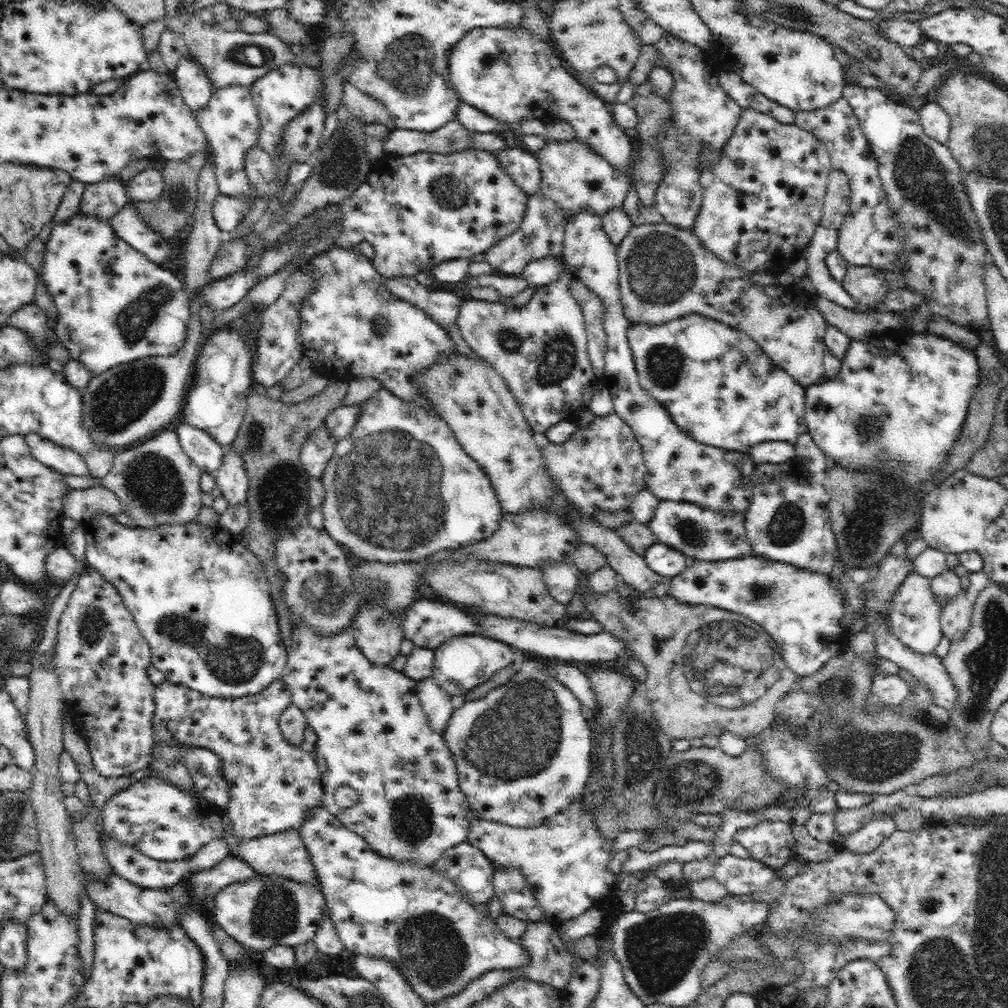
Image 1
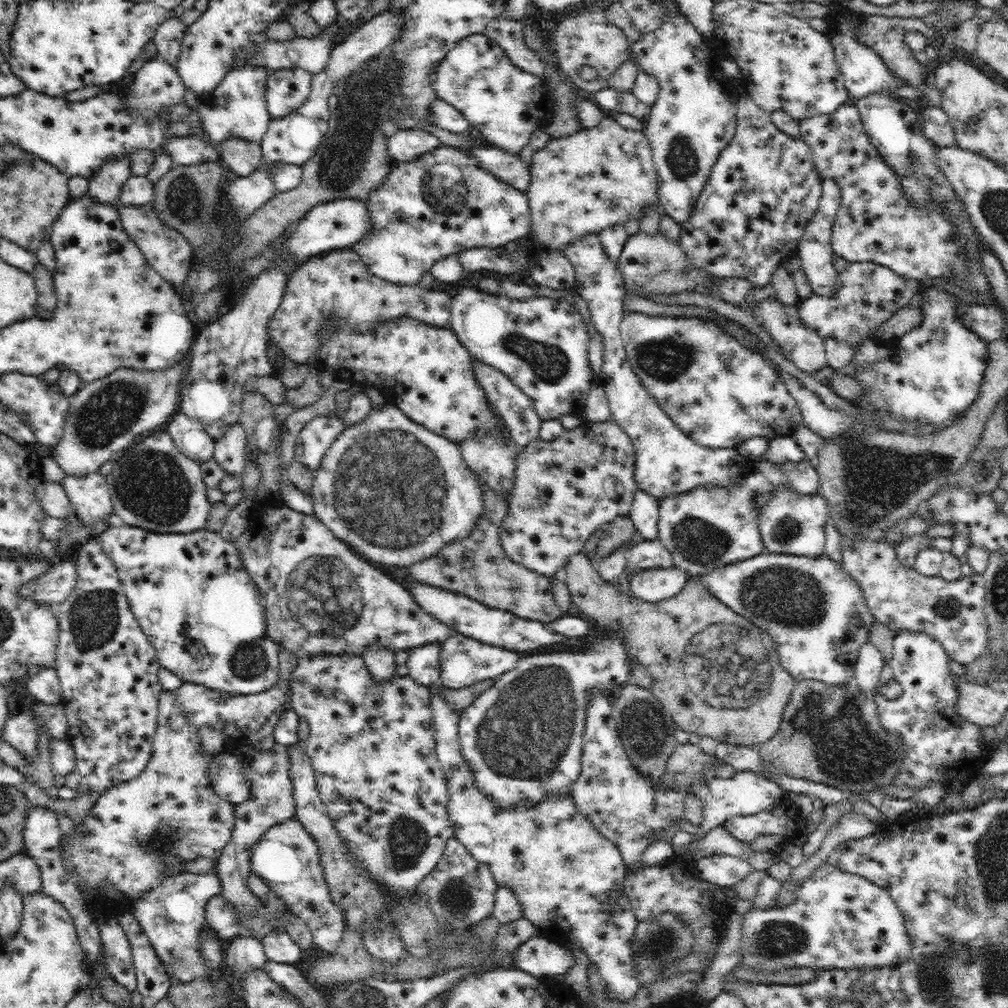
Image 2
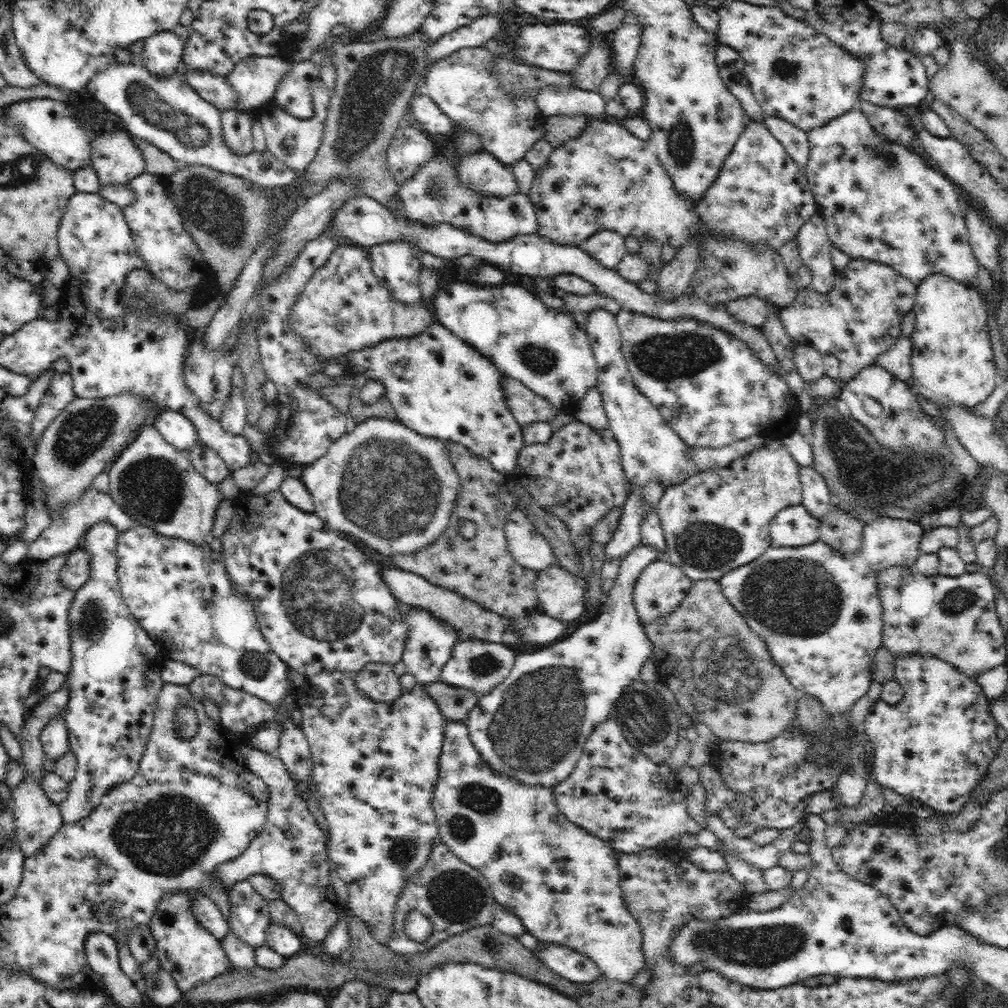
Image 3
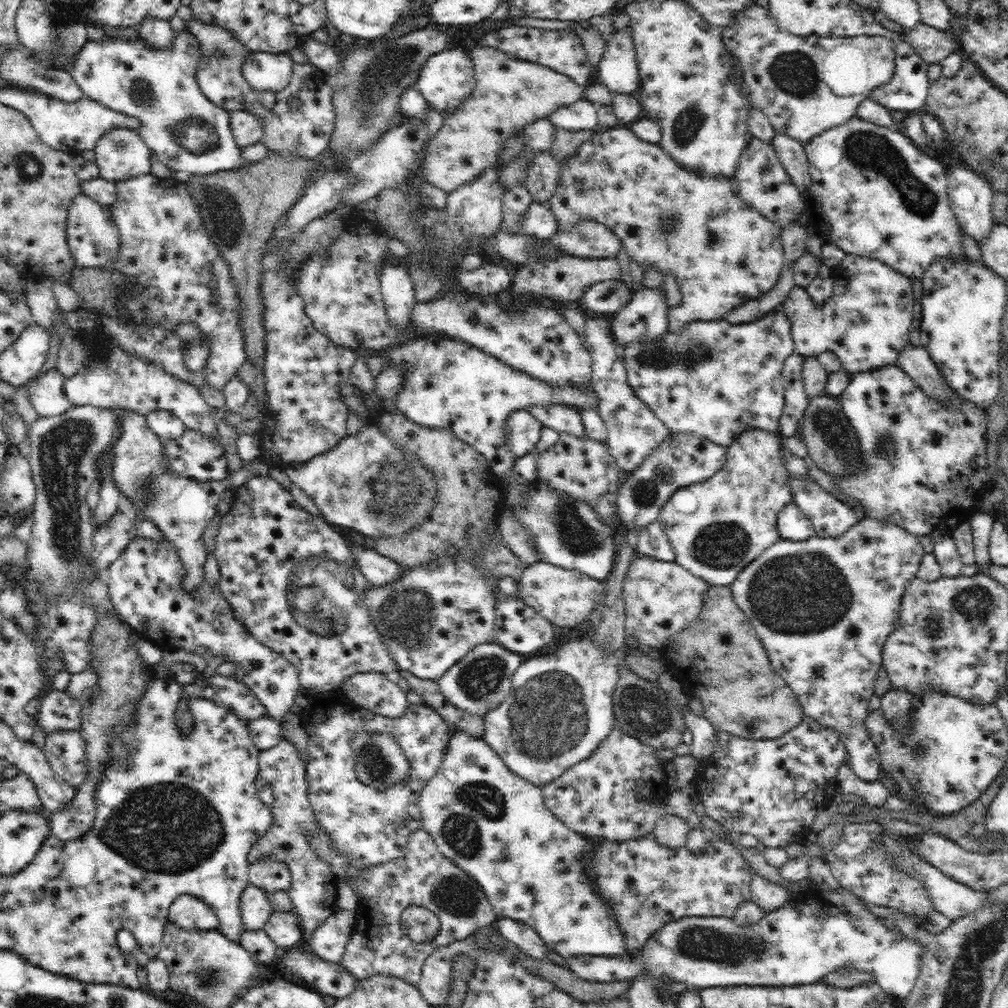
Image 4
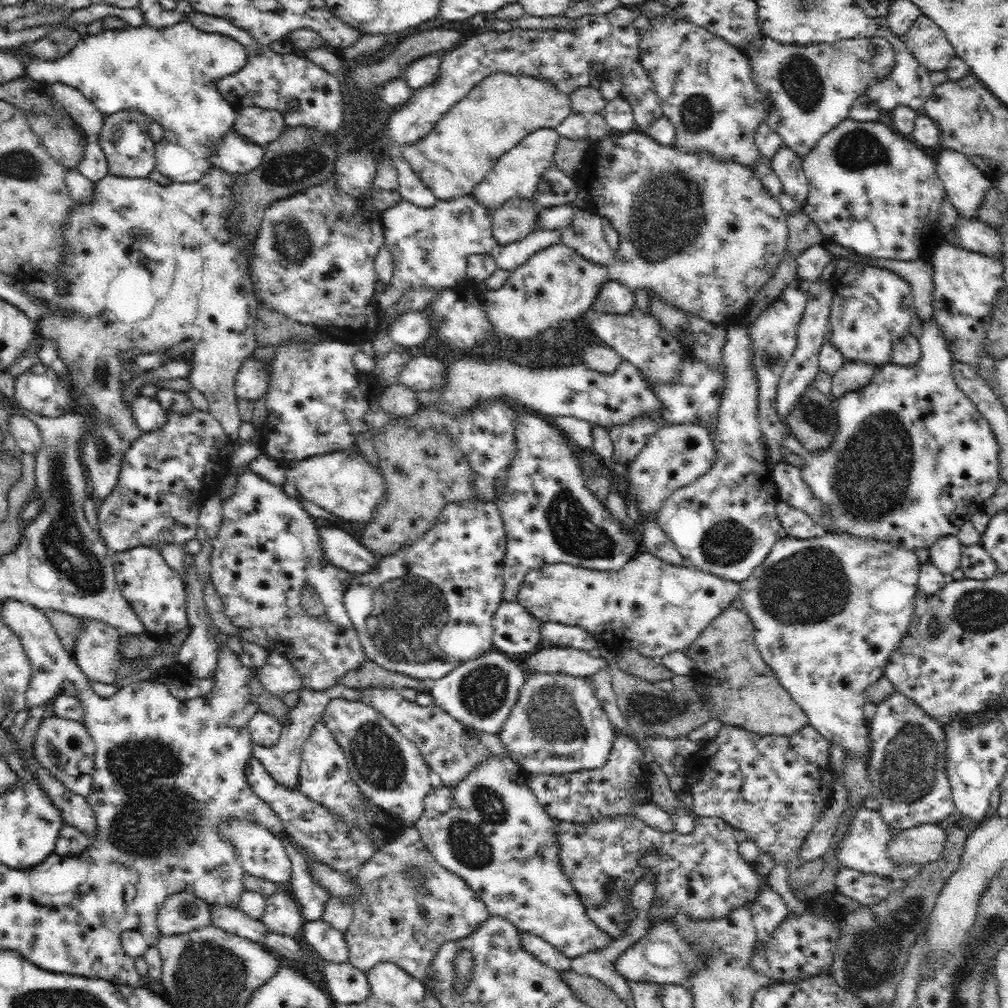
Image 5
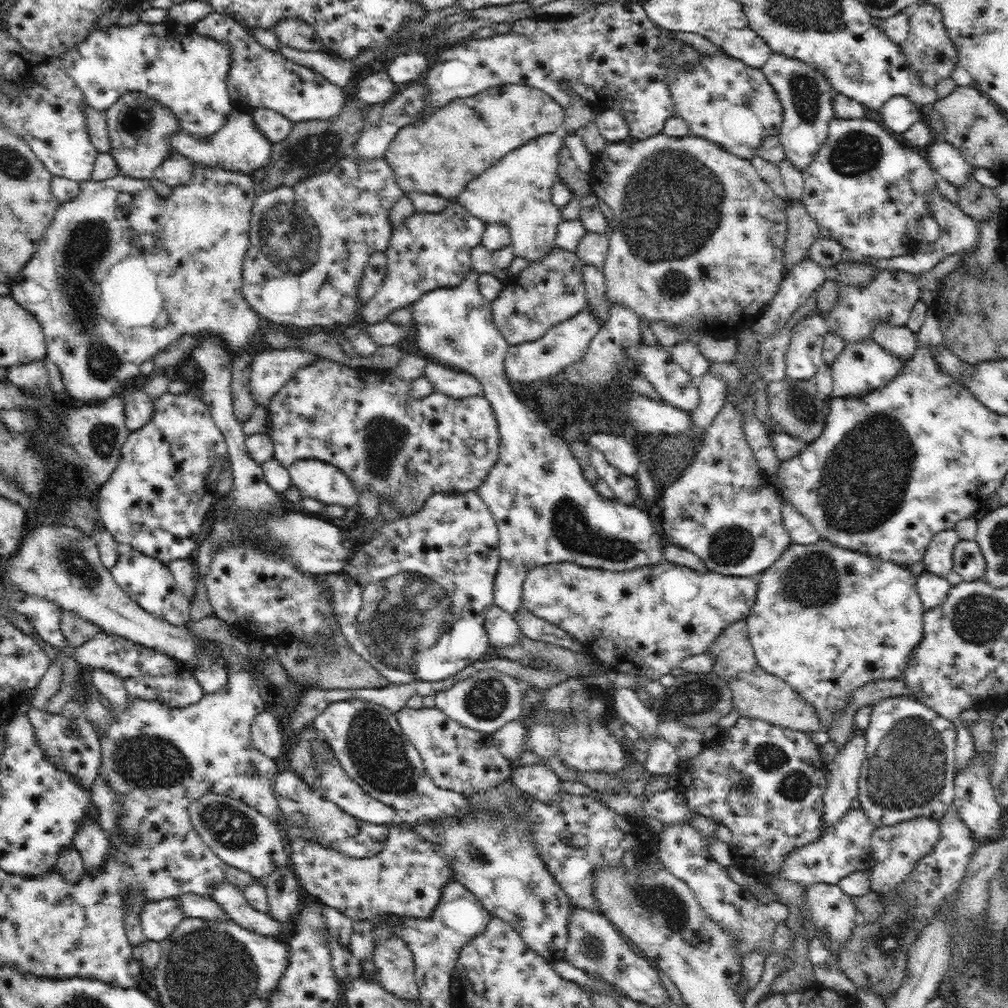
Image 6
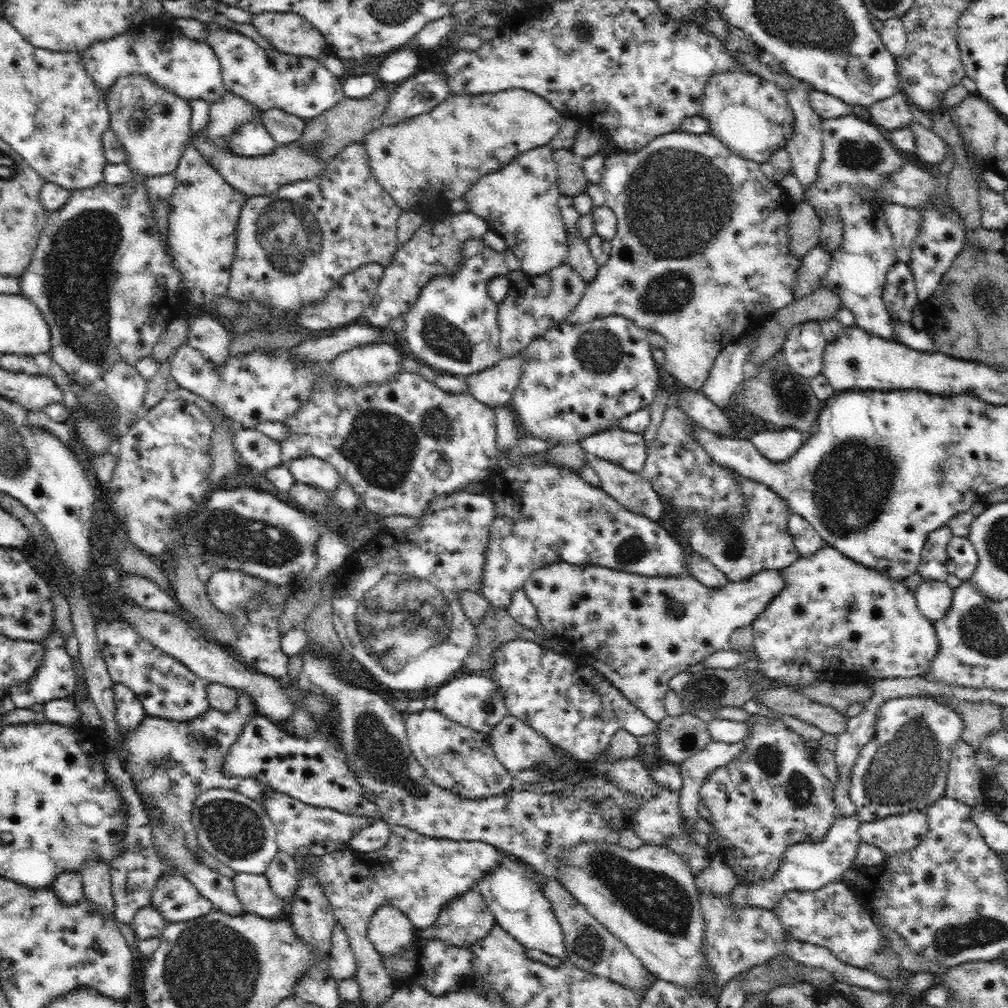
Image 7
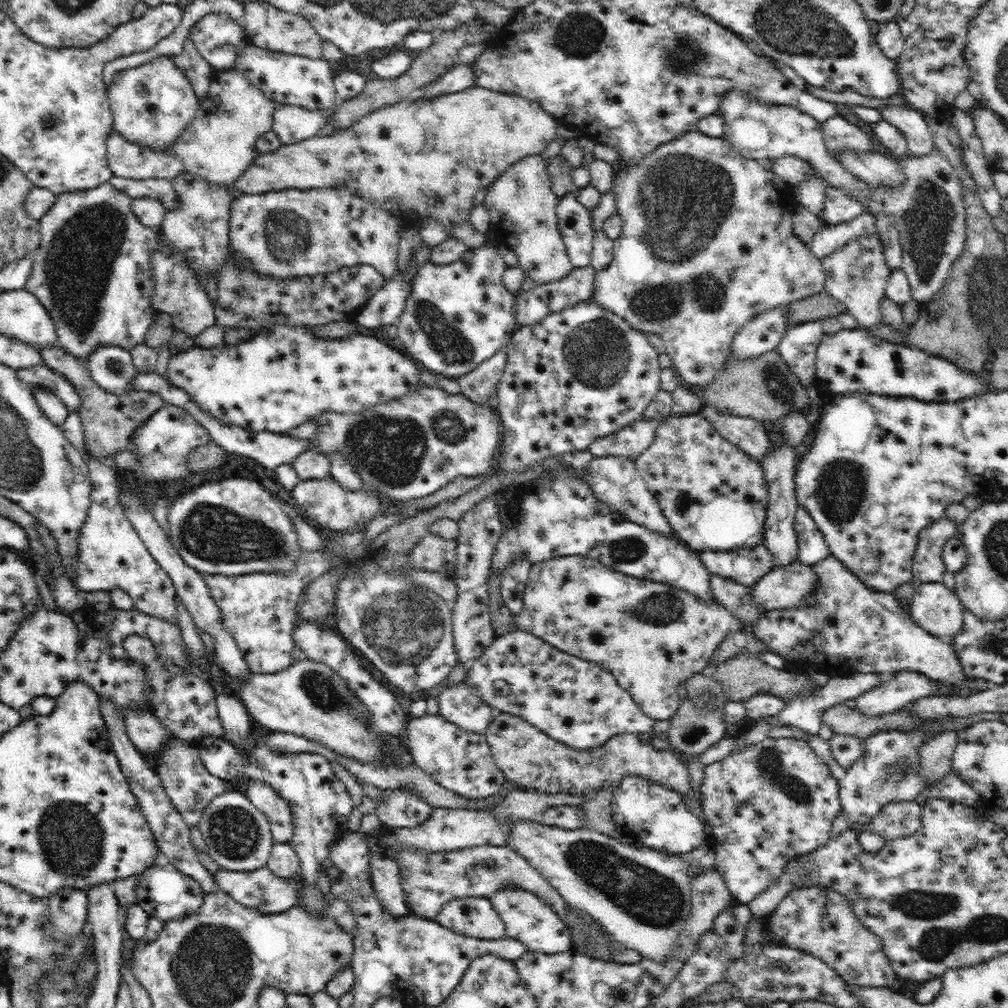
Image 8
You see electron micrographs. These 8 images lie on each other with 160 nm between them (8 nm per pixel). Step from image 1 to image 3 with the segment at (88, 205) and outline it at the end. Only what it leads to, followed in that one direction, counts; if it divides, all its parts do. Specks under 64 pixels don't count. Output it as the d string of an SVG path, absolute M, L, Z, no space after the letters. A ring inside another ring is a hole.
M116 131L112 133L97 133L94 142L91 144L91 165L98 175L100 186L109 184L126 184L146 168L146 161L142 151L132 142L132 136L126 131Z

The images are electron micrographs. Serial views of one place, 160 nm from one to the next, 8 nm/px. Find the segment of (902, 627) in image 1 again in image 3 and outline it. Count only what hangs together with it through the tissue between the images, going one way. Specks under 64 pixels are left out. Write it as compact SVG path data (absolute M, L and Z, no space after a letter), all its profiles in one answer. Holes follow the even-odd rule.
M931 654L896 656L894 668L894 680L902 685L904 698L898 704L875 700L868 708L863 727L864 737L874 752L874 780L901 796L920 801L934 812L955 814L969 804L972 790L981 784L1000 748L996 719L988 711L987 696L975 679Z

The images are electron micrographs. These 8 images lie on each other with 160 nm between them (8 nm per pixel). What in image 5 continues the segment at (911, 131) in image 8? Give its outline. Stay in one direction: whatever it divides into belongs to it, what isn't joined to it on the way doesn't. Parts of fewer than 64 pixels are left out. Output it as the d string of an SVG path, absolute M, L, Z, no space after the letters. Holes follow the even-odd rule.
M952 149L939 154L937 173L945 186L946 197L958 214L976 219L980 203L993 181L986 178L966 155Z

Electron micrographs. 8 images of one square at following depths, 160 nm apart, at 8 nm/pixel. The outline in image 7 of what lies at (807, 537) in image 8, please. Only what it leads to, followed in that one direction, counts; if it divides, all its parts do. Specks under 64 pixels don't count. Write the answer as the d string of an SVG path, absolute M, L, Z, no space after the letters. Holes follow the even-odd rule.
M791 512L787 525L793 543L802 557L812 557L812 554L818 553L824 546L825 542L818 531L799 514Z

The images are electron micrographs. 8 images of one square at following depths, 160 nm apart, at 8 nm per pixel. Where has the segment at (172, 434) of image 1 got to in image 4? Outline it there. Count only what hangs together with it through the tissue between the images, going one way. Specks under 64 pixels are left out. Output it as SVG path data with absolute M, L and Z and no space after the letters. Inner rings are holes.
M119 410L119 412L122 418L120 436L110 452L116 487L120 489L121 498L142 509L144 518L154 522L163 536L176 547L176 553L183 562L185 570L183 584L188 592L194 592L196 588L202 586L204 562L209 554L202 540L203 532L212 517L218 514L216 504L222 492L226 488L235 489L242 486L253 476L269 476L269 469L272 466L255 458L253 461L243 461L237 472L221 481L198 482L177 476L175 472L169 472L169 465L165 464L163 455L163 442L148 426L146 416L128 410Z

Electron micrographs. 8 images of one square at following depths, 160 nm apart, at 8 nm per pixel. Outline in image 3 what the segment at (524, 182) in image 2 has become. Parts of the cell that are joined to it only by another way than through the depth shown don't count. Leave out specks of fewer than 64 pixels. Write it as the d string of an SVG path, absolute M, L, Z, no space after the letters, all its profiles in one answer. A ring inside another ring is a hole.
M486 150L466 154L456 165L461 182L476 194L498 198L517 194L517 180L512 168Z

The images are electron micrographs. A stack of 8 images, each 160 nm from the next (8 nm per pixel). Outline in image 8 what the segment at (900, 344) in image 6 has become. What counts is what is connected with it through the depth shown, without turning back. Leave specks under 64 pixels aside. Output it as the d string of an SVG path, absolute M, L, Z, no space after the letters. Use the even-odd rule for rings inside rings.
M837 114L832 118L826 120L822 123L822 133L824 133L824 142L826 147L828 147L828 153L830 156L837 158L837 156L844 152L845 150L856 150L856 151L874 151L874 145L872 145L872 134L869 132L864 132L862 128L850 123L848 120L844 119L842 115ZM874 232L872 236L852 238L842 248L825 256L821 261L825 290L832 299L846 305L847 312L852 314L858 328L870 328L883 323L880 304L885 296L891 270L886 262L879 234Z

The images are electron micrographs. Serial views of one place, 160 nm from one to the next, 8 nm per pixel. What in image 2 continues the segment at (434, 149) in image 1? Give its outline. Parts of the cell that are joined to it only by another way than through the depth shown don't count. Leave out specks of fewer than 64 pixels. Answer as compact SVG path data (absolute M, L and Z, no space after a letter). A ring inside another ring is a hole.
M398 130L387 139L388 154L396 163L410 161L426 151L434 150L439 138L426 130Z

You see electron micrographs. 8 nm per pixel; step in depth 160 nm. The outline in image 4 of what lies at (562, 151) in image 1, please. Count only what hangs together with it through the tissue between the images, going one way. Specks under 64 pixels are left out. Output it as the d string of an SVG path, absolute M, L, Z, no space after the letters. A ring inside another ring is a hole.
M606 128L595 130L595 133L584 144L581 144L576 154L568 156L566 160L560 161L560 179L558 180L558 188L556 194L552 198L546 200L546 204L550 207L550 211L554 213L554 217L558 220L558 229L568 225L575 225L584 219L594 219L598 223L606 225L616 236L622 241L623 249L626 255L632 257L643 268L655 266L662 275L674 275L676 283L678 283L681 293L681 302L676 307L669 306L669 329L674 332L680 332L684 326L691 324L693 321L718 321L726 318L726 314L735 310L738 306L744 305L747 301L753 301L755 298L768 294L782 274L784 264L784 251L781 241L782 227L778 223L770 221L762 214L758 213L754 207L750 207L748 203L742 201L742 197L736 193L736 181L724 175L698 175L696 171L690 171L684 168L680 163L676 163L670 155L664 152L659 144L646 142L636 136L632 129L628 128Z

